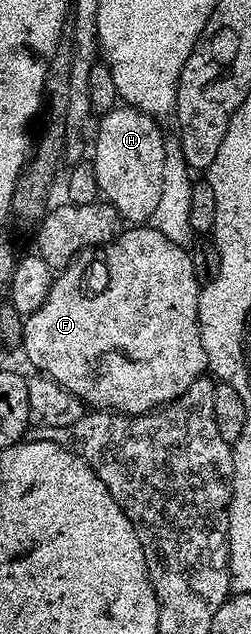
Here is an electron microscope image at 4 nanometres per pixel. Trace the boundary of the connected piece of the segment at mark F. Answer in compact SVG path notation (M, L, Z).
M124 228L115 240L106 246L105 253L107 253L107 286L100 293L86 297L83 294L83 281L79 278L78 264L68 265L56 276L55 282L49 287L49 295L45 298L45 303L41 303L41 307L37 307L37 311L33 311L33 315L29 315L24 320L21 350L23 349L28 363L35 368L35 371L56 381L62 389L67 389L79 398L84 406L90 407L92 410L110 411L115 415L152 413L154 409L161 409L170 401L176 401L178 397L185 395L185 391L189 391L189 387L193 387L196 379L208 372L205 343L201 343L199 334L199 291L201 286L194 275L190 252L186 248L178 246L177 243L170 242L161 231L153 228Z

